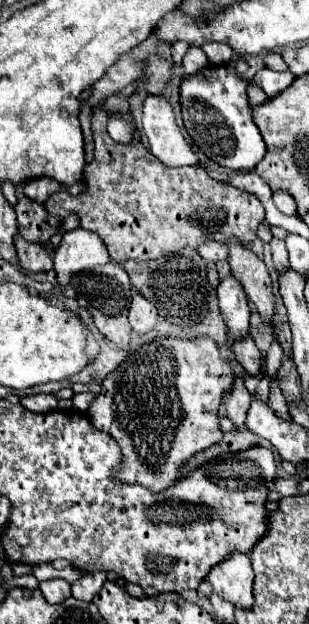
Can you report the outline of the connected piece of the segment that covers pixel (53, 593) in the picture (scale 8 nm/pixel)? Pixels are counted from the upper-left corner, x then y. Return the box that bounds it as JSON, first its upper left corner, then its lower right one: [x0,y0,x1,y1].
[40,580,72,604]

